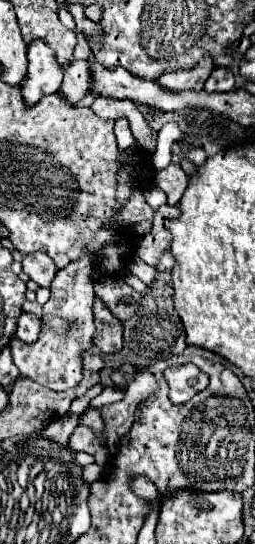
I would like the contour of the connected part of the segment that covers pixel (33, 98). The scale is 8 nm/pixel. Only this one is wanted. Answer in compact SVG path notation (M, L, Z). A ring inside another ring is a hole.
M33 41L33 45L29 45L27 59L29 69L21 93L23 103L33 107L37 105L37 101L41 101L41 97L57 93L63 81L63 67L55 61L53 49L49 49L43 41Z

